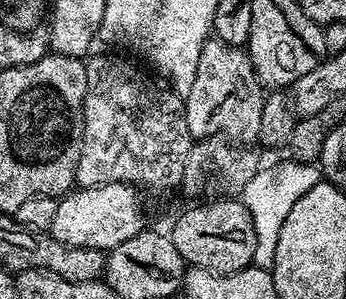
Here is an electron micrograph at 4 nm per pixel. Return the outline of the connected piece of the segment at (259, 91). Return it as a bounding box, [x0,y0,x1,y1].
[185,36,266,144]

